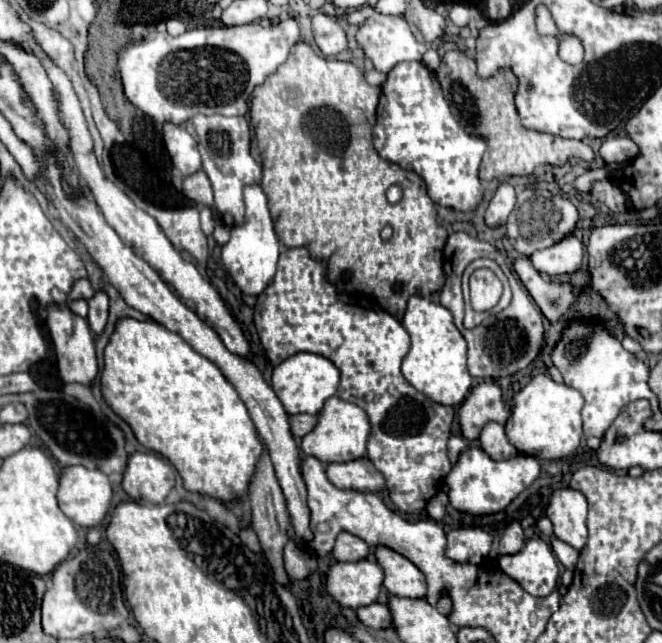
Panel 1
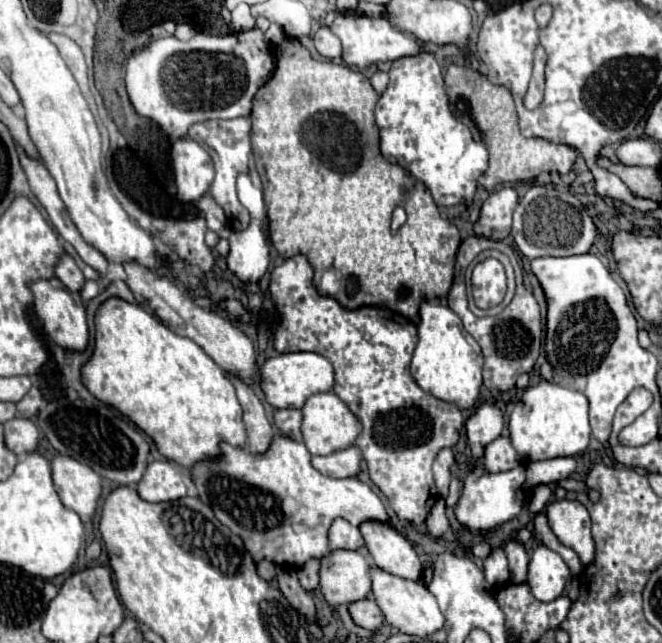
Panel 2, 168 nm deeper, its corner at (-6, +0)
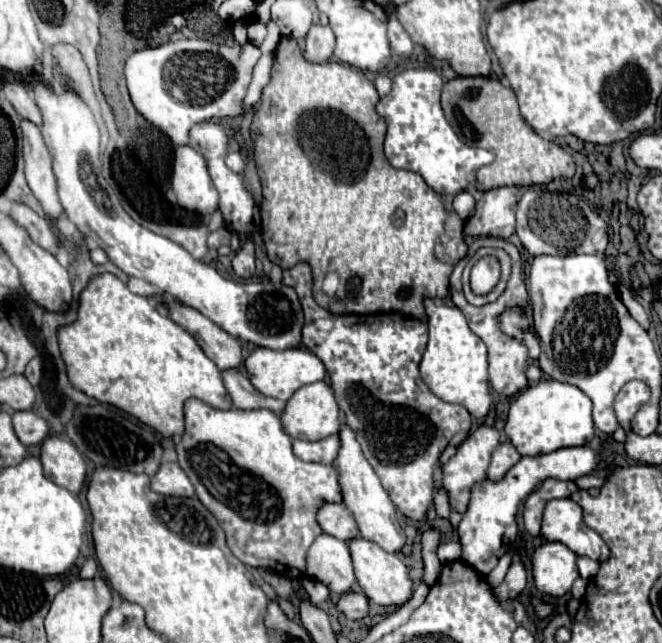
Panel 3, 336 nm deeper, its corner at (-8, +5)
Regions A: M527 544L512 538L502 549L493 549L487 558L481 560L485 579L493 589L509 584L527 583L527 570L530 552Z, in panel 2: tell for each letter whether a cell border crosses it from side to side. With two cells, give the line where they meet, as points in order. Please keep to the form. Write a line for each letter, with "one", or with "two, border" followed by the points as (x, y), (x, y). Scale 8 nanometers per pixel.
A: two, border (502, 548), (508, 563), (509, 583)

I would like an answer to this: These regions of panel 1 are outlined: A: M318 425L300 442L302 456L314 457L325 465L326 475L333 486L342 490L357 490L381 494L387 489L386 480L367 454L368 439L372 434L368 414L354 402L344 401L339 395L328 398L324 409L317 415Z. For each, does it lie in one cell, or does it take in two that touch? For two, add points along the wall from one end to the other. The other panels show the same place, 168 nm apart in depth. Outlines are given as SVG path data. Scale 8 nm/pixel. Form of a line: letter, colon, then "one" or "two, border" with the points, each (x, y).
A: two, border (364, 456), (351, 461), (330, 462), (325, 465)

